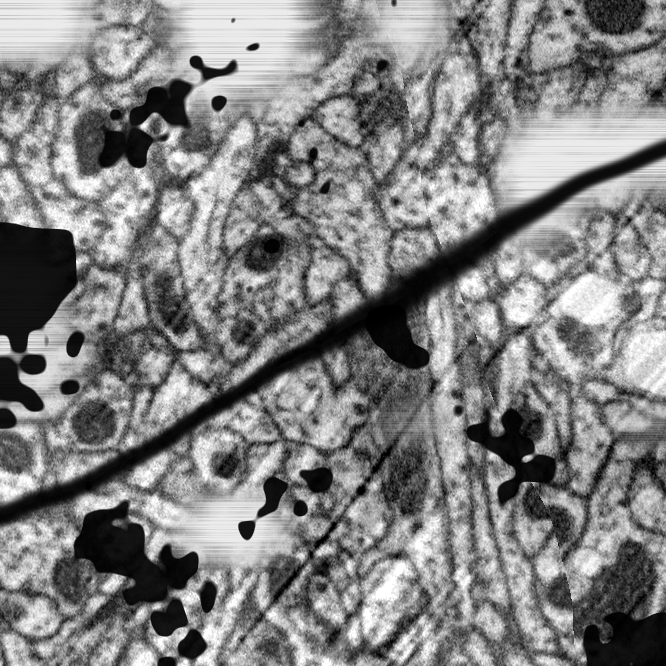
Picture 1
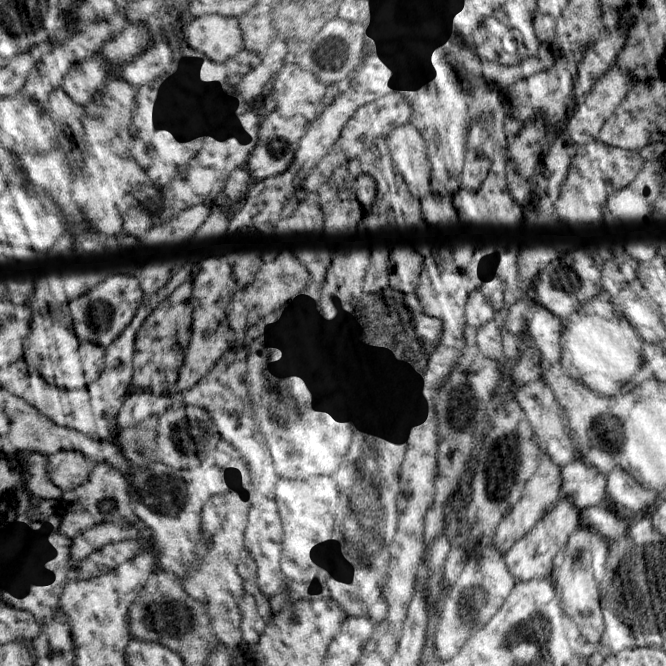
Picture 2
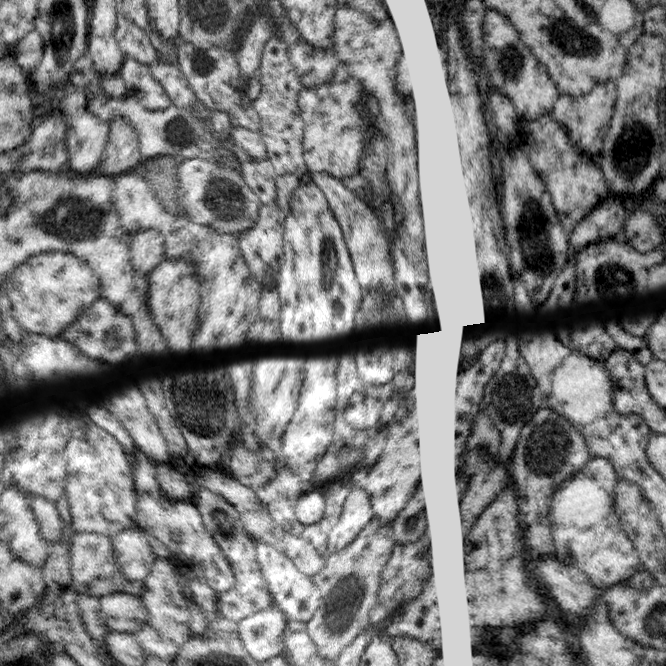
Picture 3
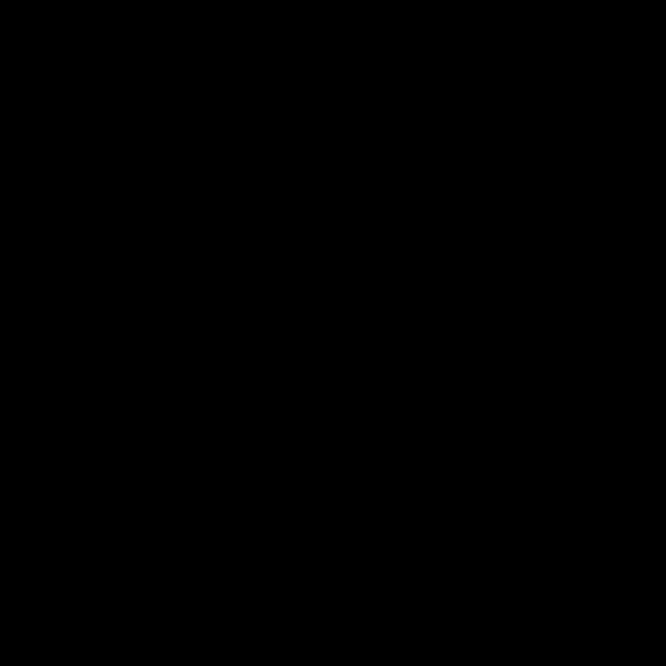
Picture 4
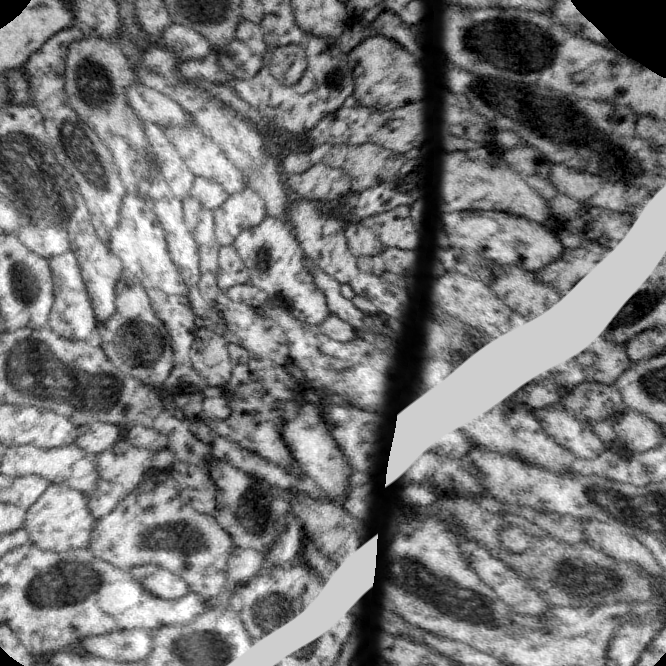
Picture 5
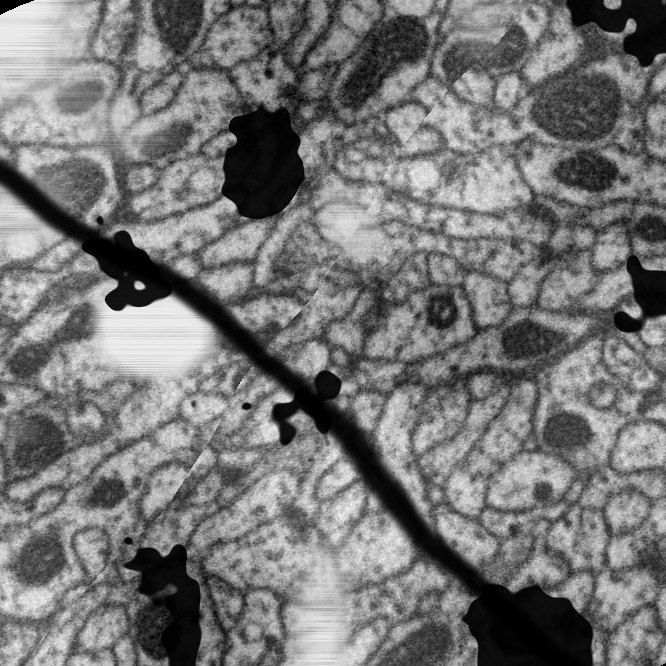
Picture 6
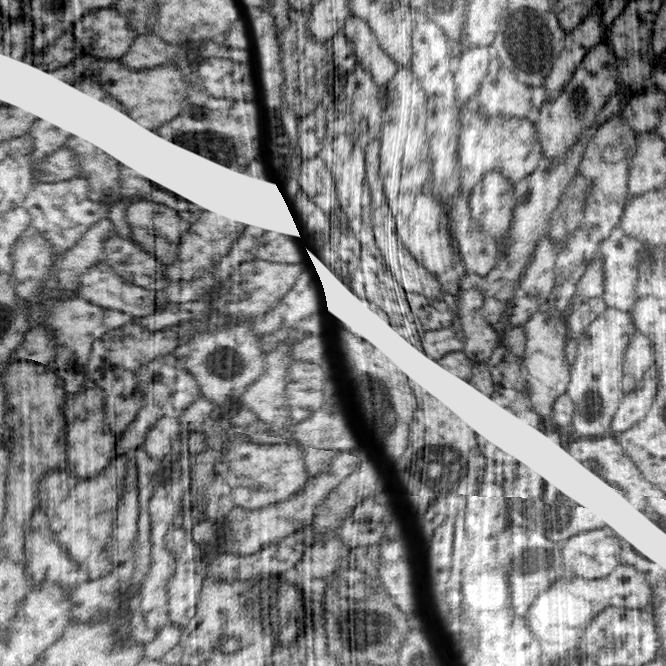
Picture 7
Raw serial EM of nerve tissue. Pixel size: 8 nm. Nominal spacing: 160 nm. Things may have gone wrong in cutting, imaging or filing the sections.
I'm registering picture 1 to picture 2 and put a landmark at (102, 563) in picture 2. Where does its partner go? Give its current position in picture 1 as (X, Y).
(196, 621)

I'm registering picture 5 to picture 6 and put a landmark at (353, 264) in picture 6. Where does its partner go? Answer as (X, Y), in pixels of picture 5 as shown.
(268, 337)

